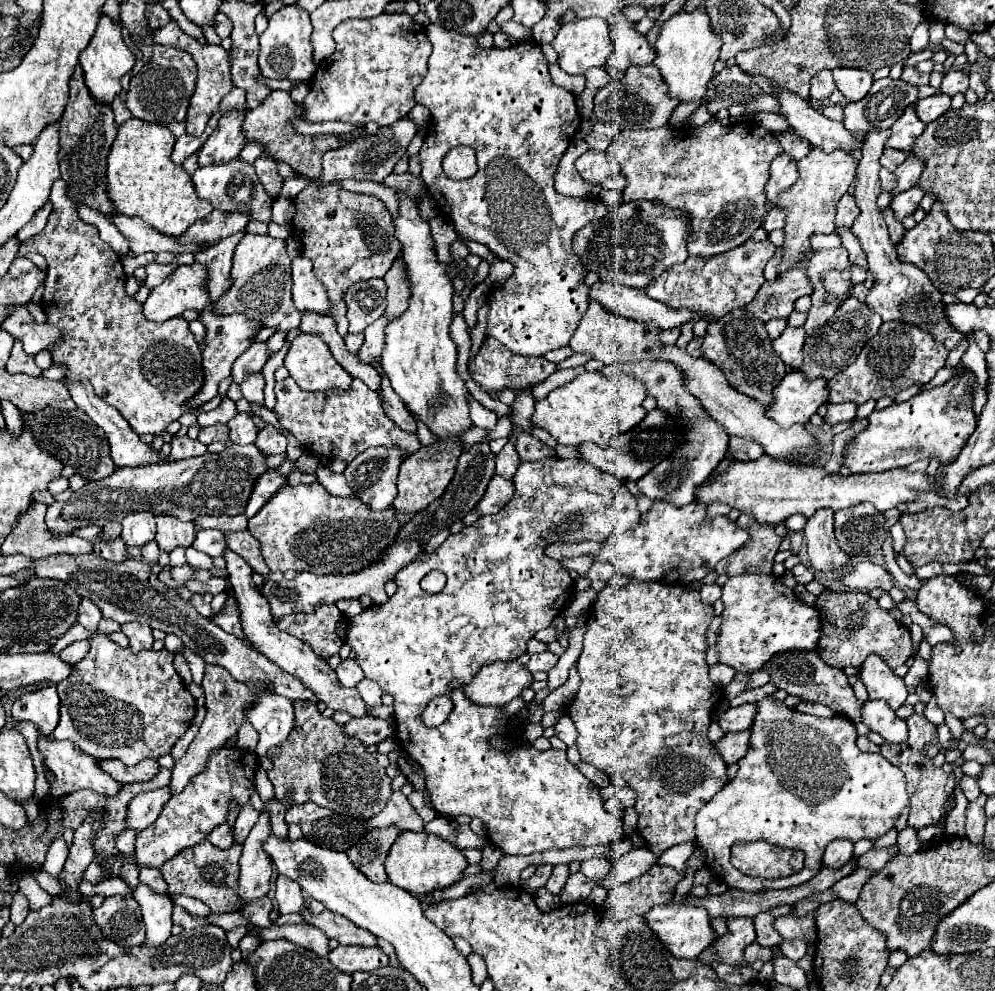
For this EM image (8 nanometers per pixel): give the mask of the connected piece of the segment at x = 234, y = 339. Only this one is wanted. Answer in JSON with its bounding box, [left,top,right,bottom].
[190,310,262,406]

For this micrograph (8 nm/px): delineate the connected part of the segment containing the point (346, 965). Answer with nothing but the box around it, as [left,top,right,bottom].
[328,946,390,974]

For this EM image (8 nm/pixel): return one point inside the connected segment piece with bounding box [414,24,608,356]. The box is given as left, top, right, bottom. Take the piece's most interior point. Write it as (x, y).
(502, 103)

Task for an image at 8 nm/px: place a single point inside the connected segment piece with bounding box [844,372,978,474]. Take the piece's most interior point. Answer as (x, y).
(936, 423)

